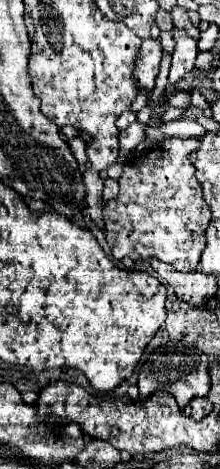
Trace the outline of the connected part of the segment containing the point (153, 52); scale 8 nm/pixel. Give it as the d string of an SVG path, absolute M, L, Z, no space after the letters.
M145 39L139 47L139 55L135 57L135 87L151 95L155 87L155 79L161 63L161 43L157 39Z

